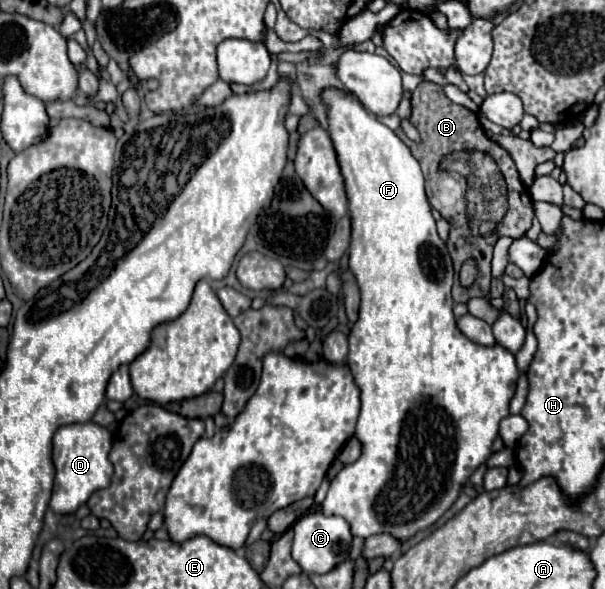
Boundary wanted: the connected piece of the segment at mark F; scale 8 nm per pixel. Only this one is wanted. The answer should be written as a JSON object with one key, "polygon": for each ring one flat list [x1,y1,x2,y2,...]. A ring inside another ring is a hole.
{"polygon":[[323,88,321,102,327,106,329,134,321,126,301,134,293,164,309,194,337,220,347,214,349,204,349,270,355,274,361,290,359,318,349,332,347,358,355,384,361,390,361,414,355,428,355,438,361,442,361,456,331,480,321,508,327,516,343,516,353,536,391,534,405,542,433,526,459,498,461,488,475,468,491,456,499,422,509,416,509,402,515,394,519,370,509,350,501,346,477,346,457,328,451,295,452,260,437,234,425,196,425,180,411,150,393,130,369,114,351,92]]}

